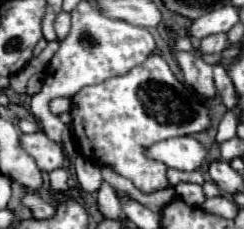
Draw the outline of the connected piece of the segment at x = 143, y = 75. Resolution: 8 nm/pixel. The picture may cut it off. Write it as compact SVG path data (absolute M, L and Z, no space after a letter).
M151 54L143 64L123 76L81 88L71 98L69 114L79 152L85 158L91 156L101 166L113 168L113 172L131 180L143 194L171 186L167 166L153 162L145 150L157 142L197 134L211 126L211 112L205 98L181 84L159 54Z

